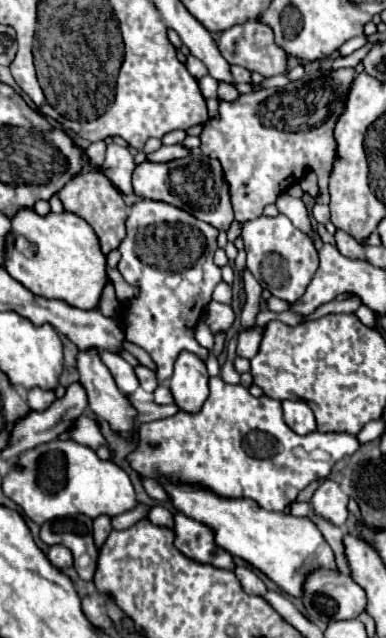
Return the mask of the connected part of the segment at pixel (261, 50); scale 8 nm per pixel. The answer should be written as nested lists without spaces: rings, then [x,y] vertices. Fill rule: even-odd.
[[[257,18],[225,30],[219,40],[219,50],[229,64],[239,64],[239,66],[247,68],[249,72],[259,72],[265,78],[275,76],[275,74],[285,74],[287,56],[279,46],[275,46],[273,32],[269,30],[269,26],[261,24]]]

